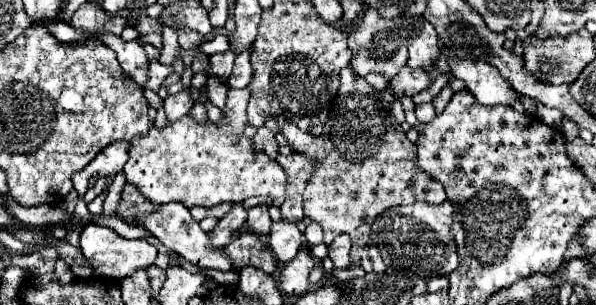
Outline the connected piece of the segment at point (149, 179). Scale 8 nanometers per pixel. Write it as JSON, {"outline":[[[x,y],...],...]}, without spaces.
{"outline":[[[228,87],[228,101],[222,109],[222,117],[218,123],[212,123],[206,119],[204,123],[196,123],[190,115],[180,117],[178,121],[166,121],[164,129],[158,129],[154,123],[147,135],[135,136],[130,141],[129,158],[124,165],[126,180],[134,183],[144,197],[156,203],[170,203],[180,201],[188,209],[192,207],[216,207],[220,203],[238,203],[248,197],[272,197],[274,205],[282,205],[284,201],[284,185],[286,175],[284,169],[272,161],[266,153],[254,151],[252,139],[244,135],[244,129],[248,127],[246,119],[246,107],[248,107],[250,91],[248,89],[232,89]]]}

